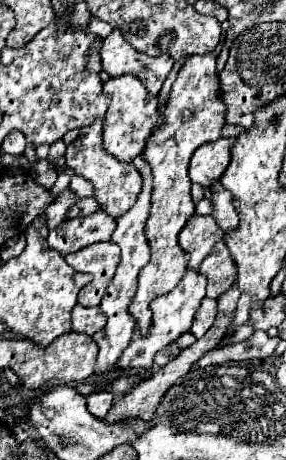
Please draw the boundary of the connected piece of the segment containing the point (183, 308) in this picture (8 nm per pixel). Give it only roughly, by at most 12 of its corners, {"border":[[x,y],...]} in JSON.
{"border":[[185,271],[151,303],[145,335],[133,333],[119,369],[149,369],[157,351],[191,329],[207,279]]}

